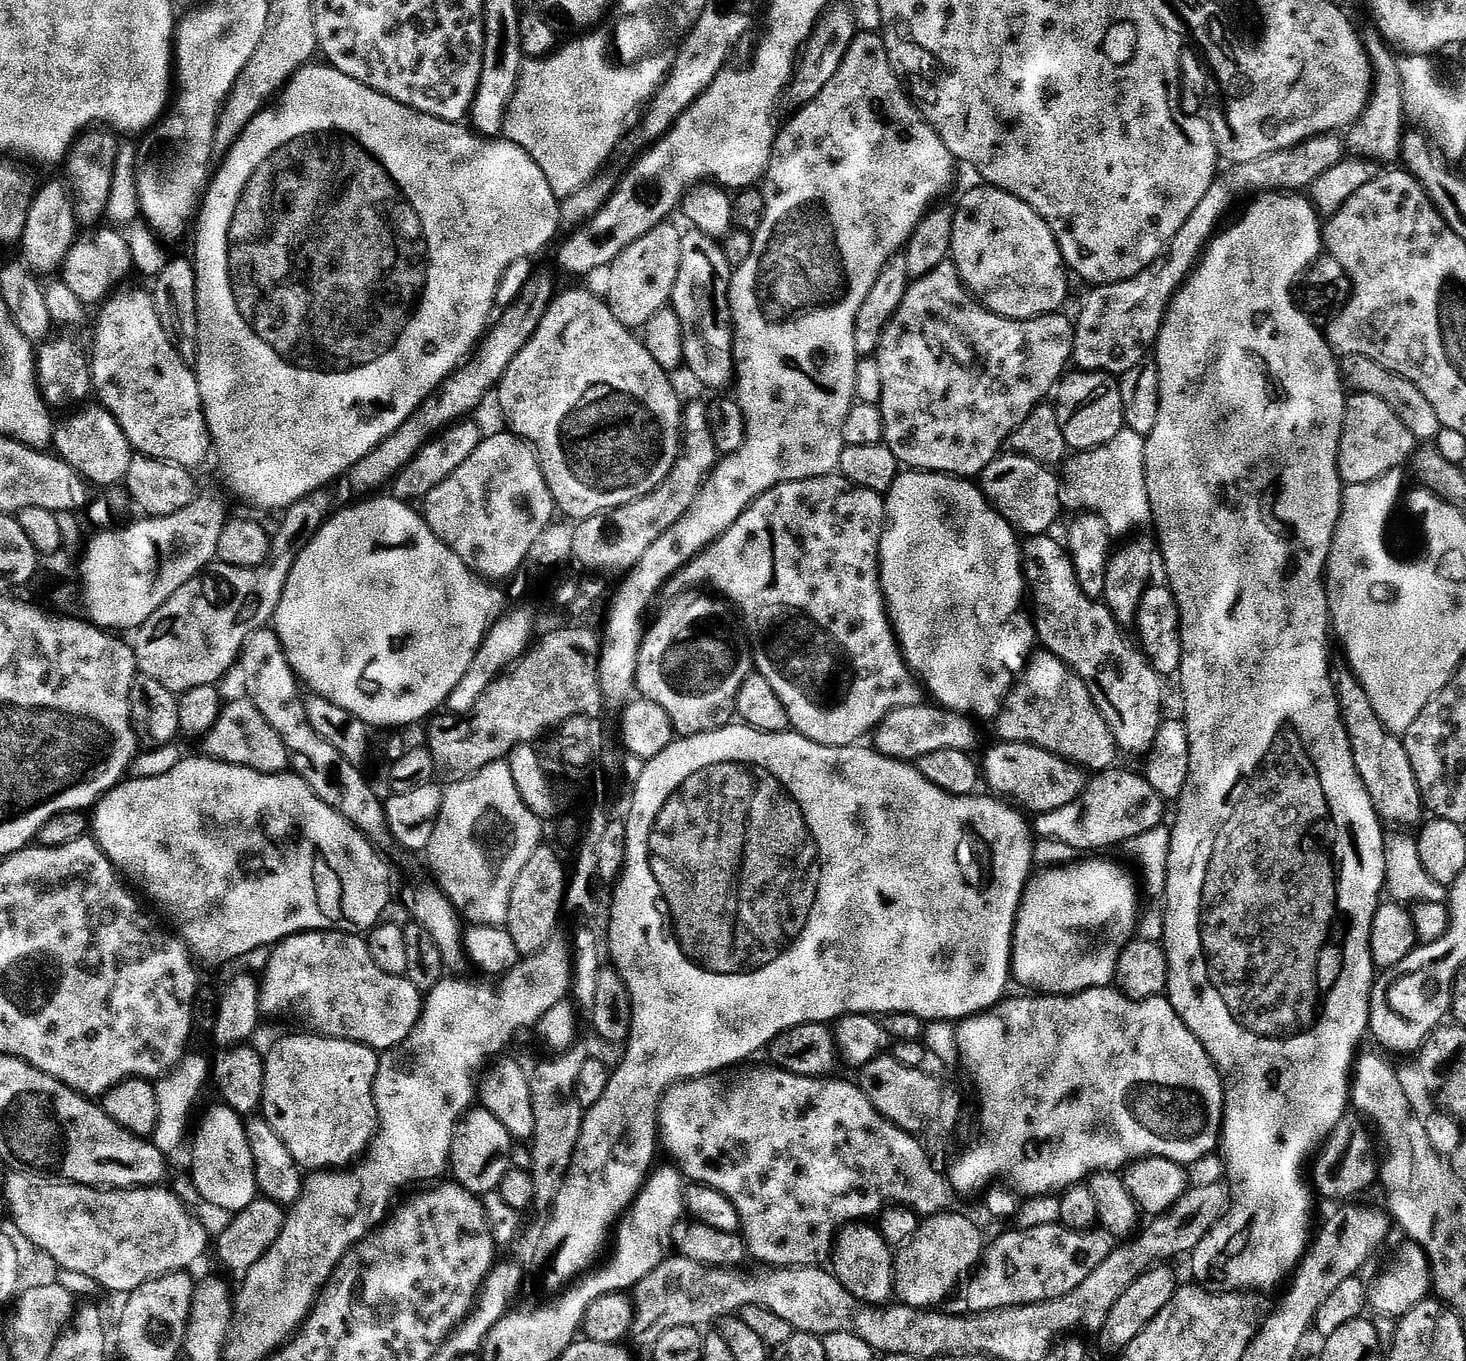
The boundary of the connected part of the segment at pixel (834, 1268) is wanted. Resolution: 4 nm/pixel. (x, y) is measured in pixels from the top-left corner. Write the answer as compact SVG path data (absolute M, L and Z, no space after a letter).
M852 1222L839 1229L830 1257L830 1271L854 1298L863 1304L884 1306L894 1296L894 1252L884 1241L879 1227L868 1222Z

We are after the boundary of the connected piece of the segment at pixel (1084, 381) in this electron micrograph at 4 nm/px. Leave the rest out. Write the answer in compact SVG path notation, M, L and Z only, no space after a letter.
M1072 370L1061 379L1058 388L1059 391L1064 392L1088 392L1088 396L1081 398L1077 408L1070 409L1066 414L1063 413L1060 421L1062 434L1069 449L1086 452L1090 448L1101 448L1103 444L1111 442L1119 432L1125 431L1122 390L1115 375L1106 372Z

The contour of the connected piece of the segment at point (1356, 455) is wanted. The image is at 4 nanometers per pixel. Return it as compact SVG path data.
M1352 394L1347 397L1344 409L1344 429L1338 450L1338 470L1340 479L1345 485L1374 482L1380 480L1387 472L1403 469L1405 467L1403 464L1413 459L1415 448L1415 436L1410 434L1402 418L1398 418L1398 414L1394 414L1394 410L1386 406L1386 402L1382 402L1382 398L1363 394Z

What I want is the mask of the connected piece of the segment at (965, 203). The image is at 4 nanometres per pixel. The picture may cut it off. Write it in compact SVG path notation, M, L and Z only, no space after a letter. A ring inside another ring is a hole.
M979 186L980 188L972 188L960 200L960 205L955 205L954 215L952 218L952 250L950 253L951 263L956 265L960 272L960 278L964 281L964 287L967 288L979 300L985 308L989 308L992 312L999 313L1000 316L1006 316L1011 320L1033 320L1036 316L1051 316L1059 313L1060 308L1064 304L1064 299L1068 296L1068 276L1069 269L1064 263L1064 256L1060 252L1058 242L1054 238L1054 234L1050 230L1048 223L1041 218L1038 213L1032 209L1029 204L1022 202L1016 196L1012 196L1008 192L1004 192L1001 188L993 188L991 186Z

